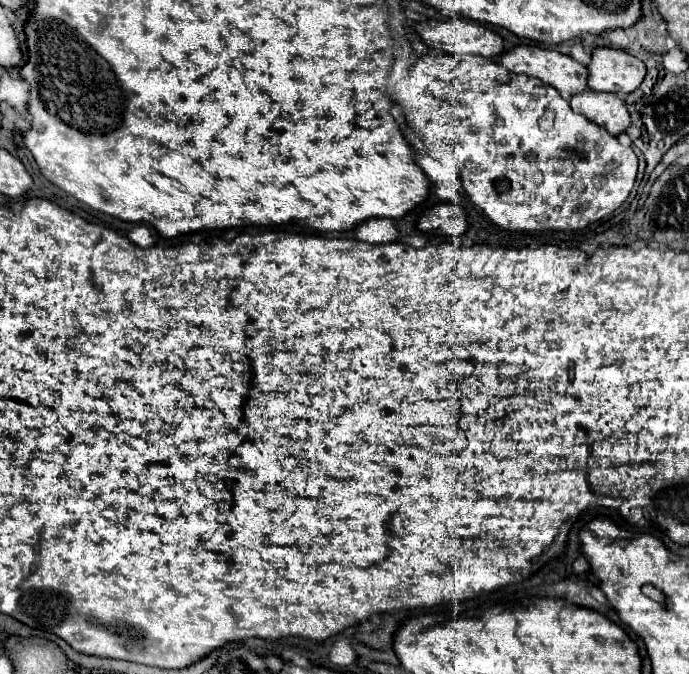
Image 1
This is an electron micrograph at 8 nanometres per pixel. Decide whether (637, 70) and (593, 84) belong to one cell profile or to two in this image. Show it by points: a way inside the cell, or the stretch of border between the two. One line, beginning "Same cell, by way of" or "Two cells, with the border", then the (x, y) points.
Same cell, by way of (620, 81), (612, 78), (601, 84)

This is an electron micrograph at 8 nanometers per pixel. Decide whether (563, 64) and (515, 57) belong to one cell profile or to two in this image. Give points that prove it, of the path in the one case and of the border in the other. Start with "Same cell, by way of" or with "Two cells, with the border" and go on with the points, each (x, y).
Same cell, by way of (551, 55)

